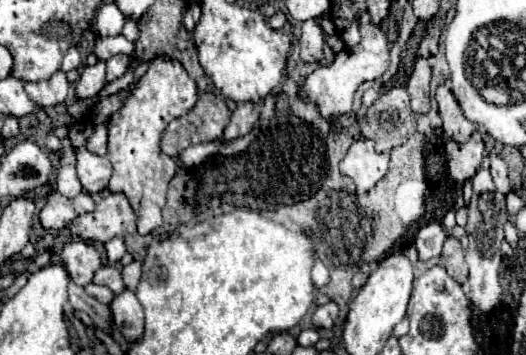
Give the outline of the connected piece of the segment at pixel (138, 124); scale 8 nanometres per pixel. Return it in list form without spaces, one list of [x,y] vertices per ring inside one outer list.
[[[158,56],[148,72],[140,78],[134,94],[126,100],[118,114],[108,122],[108,154],[106,158],[114,166],[110,178],[110,192],[124,192],[138,214],[138,232],[150,234],[162,226],[162,208],[166,202],[168,182],[176,172],[174,158],[160,150],[160,138],[164,128],[178,116],[188,114],[196,104],[196,82],[188,76],[180,62]]]

